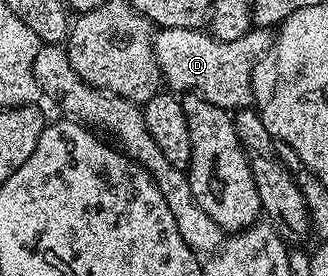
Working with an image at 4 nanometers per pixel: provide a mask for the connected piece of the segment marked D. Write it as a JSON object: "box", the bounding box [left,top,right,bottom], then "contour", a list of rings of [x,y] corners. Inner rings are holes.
{"box":[154,29,271,112],"contour":[[[172,29],[154,31],[154,52],[165,86],[174,93],[193,93],[228,112],[246,109],[254,102],[252,73],[262,54],[270,48],[271,32],[252,29],[236,41],[220,41],[205,30]]]}

